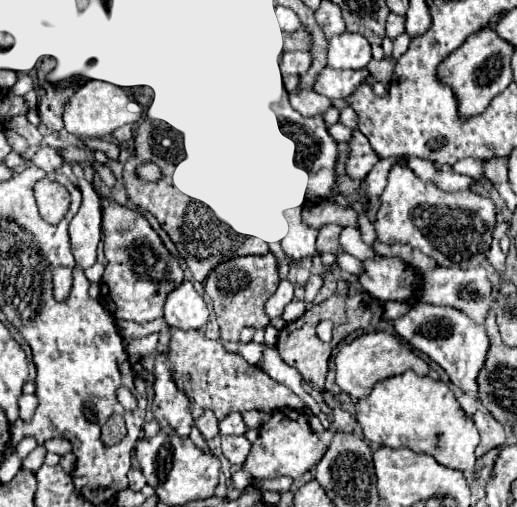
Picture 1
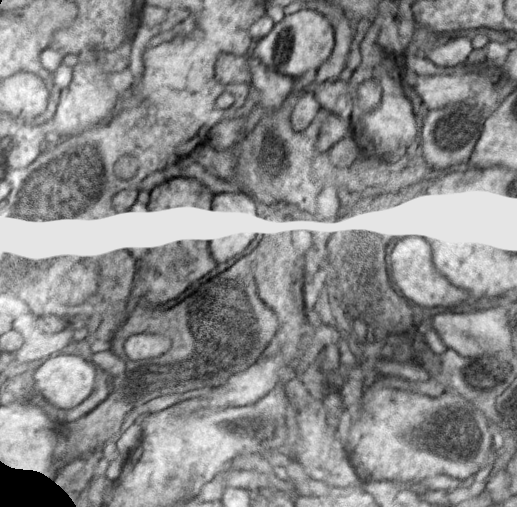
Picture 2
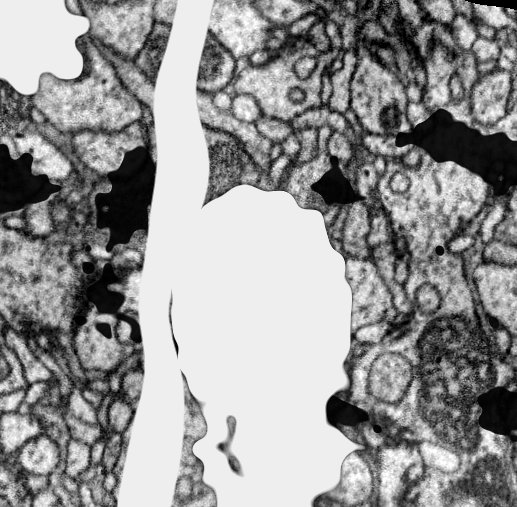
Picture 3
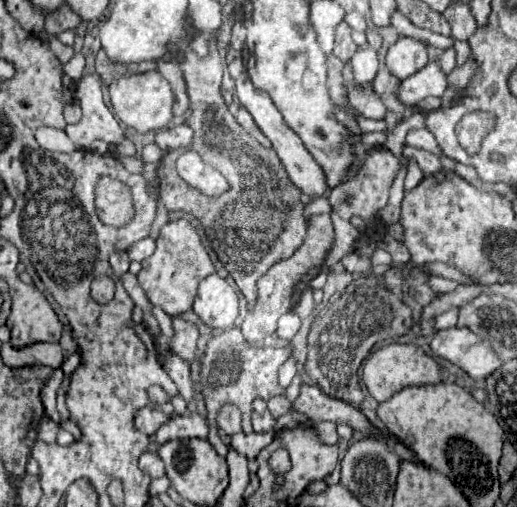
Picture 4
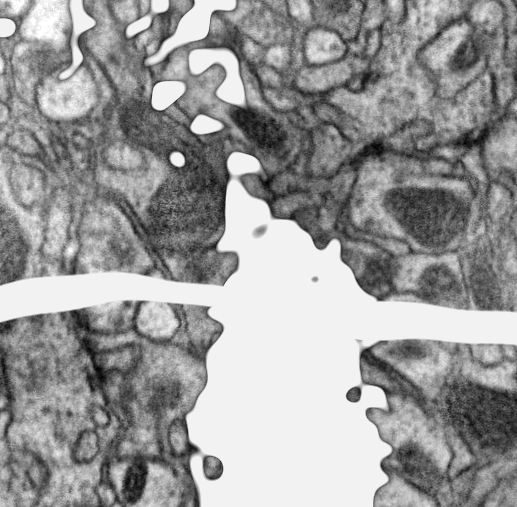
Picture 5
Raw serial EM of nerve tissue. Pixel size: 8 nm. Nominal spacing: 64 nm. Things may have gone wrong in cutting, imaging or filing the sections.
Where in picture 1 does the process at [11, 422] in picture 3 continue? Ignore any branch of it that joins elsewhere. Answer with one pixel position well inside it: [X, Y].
[335, 84]

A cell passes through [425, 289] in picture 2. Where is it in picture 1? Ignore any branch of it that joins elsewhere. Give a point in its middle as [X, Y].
[374, 356]

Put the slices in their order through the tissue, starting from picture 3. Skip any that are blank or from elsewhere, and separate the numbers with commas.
3, 4, 2, 5, 1

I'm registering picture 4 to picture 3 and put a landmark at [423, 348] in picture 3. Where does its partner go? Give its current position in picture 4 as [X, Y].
[95, 239]

